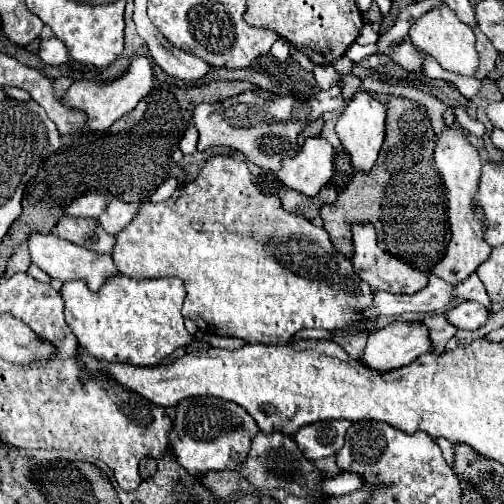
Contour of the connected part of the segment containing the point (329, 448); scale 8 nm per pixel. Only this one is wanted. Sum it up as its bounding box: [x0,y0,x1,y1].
[294,420,352,460]

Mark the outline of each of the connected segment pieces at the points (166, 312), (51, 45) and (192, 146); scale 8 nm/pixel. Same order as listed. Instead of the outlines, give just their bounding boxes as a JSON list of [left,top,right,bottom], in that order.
[[62,276,208,366],[40,38,68,66],[178,126,198,154]]

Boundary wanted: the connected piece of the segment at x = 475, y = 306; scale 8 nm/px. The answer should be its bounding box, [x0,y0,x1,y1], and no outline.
[444,302,488,330]

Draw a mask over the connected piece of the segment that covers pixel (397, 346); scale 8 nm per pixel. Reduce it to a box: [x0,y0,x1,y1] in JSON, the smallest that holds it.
[360,322,430,374]

